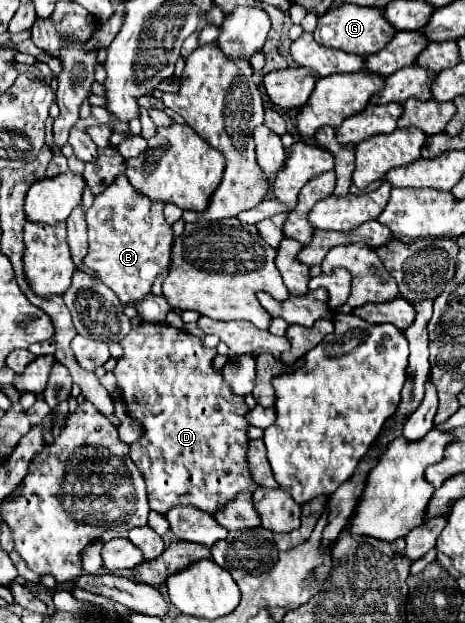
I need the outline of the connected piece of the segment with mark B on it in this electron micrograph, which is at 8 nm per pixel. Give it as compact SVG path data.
M122 175L116 179L104 195L94 199L94 205L86 213L90 249L84 259L84 267L94 269L102 283L106 283L124 305L136 303L150 293L156 277L168 269L172 251L172 227L162 215L160 203L148 203L144 195L136 195L132 185Z

